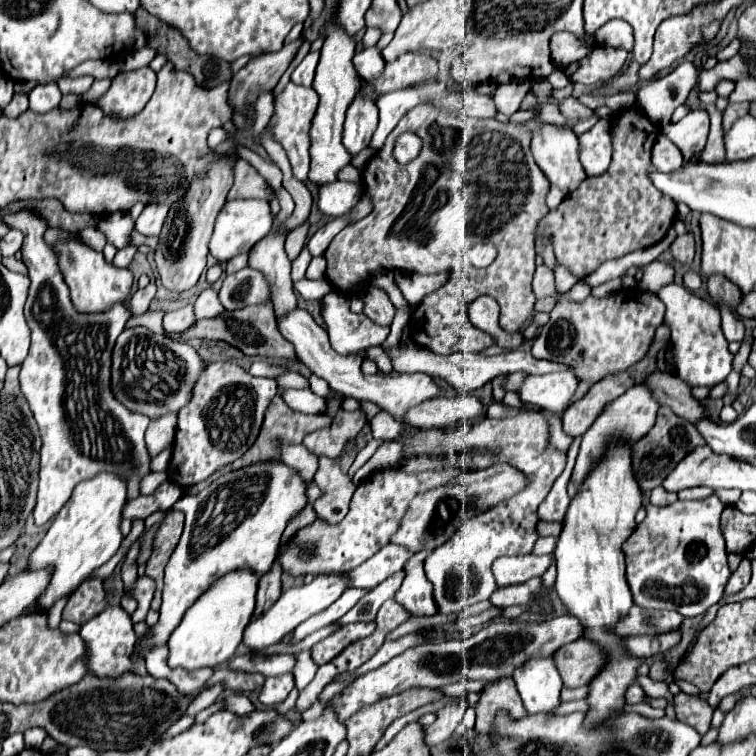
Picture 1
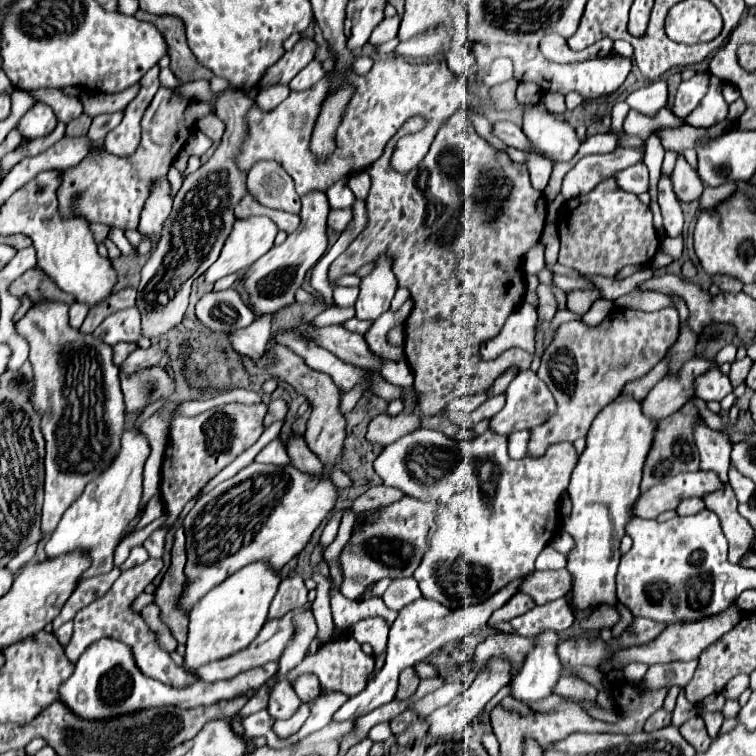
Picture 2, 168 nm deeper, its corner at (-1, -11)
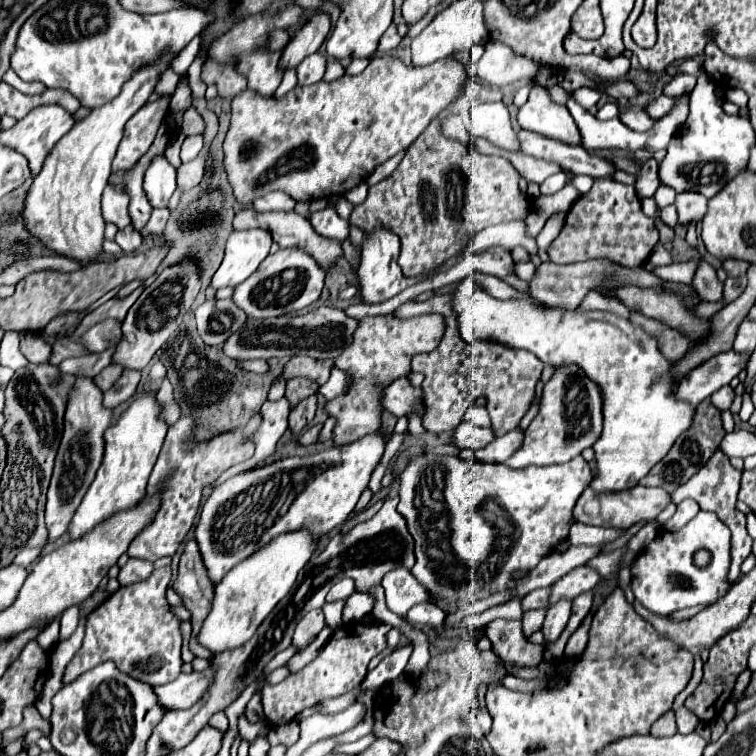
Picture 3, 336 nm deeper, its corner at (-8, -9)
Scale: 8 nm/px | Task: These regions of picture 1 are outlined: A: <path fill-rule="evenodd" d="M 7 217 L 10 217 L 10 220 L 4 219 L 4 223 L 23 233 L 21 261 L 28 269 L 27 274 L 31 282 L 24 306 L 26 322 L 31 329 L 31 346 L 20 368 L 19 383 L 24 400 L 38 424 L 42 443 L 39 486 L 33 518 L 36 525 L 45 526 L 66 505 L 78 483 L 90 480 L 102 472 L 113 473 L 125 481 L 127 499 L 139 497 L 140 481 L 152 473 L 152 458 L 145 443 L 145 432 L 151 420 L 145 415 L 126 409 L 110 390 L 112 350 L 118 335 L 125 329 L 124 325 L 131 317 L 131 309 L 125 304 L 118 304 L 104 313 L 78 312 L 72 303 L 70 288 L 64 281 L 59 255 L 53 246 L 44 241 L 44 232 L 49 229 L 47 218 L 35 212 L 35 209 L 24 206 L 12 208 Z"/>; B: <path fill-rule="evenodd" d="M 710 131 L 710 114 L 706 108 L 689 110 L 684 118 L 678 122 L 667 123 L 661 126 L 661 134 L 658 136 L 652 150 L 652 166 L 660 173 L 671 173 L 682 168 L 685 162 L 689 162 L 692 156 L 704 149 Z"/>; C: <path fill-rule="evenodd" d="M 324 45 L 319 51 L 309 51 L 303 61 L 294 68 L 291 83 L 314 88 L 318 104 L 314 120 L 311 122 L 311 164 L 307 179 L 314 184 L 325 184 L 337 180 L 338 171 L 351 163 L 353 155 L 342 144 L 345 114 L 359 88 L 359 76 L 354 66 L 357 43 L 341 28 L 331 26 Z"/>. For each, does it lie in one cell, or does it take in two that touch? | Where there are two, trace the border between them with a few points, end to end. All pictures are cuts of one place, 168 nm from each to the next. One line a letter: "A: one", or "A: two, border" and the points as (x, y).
A: one
B: two, border (661, 134), (663, 133), (674, 143), (685, 161)
C: two, border (321, 52), (314, 70), (313, 87)

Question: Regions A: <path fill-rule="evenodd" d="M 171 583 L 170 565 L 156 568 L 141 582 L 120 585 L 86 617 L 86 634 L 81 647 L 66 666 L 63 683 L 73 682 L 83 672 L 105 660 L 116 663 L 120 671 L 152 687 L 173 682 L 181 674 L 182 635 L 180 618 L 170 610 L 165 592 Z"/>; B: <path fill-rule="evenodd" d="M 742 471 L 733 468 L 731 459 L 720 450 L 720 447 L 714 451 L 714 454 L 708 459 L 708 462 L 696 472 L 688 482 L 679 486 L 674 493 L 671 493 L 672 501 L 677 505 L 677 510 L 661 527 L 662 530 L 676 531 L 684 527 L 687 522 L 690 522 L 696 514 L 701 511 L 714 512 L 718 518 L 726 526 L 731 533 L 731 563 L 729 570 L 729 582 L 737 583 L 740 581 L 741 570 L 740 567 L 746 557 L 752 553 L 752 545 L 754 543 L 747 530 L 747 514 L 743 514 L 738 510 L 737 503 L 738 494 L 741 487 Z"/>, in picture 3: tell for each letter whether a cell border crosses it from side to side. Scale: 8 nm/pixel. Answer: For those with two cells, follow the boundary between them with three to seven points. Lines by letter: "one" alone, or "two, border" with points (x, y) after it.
A: one
B: two, border (676, 504), (681, 499), (690, 497), (701, 510)

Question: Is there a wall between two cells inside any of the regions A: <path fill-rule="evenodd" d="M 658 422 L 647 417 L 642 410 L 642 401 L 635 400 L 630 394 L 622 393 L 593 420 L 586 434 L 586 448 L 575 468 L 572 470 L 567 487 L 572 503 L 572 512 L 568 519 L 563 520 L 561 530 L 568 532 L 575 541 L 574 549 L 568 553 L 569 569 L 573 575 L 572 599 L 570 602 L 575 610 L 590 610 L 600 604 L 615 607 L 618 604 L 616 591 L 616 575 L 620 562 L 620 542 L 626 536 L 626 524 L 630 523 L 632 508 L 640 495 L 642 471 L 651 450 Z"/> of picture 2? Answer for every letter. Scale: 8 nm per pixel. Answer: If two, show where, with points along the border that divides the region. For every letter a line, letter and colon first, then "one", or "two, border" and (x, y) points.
A: one

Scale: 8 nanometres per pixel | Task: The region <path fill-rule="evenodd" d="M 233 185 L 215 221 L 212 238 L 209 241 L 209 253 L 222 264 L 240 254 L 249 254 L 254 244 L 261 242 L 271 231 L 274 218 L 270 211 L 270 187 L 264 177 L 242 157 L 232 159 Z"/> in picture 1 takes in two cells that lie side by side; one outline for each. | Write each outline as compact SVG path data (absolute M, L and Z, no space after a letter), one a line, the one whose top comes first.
M236 157L236 159L232 159L232 162L233 185L227 200L250 198L269 200L270 187L264 177L242 157Z
M236 199L226 200L215 221L212 238L209 241L209 253L222 264L240 254L249 254L254 244L261 242L271 231L274 218L270 211L269 200Z

